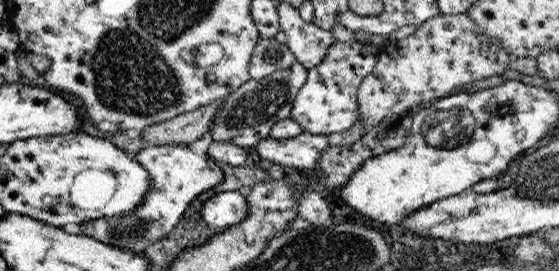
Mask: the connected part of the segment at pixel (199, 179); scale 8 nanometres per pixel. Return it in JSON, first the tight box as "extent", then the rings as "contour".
{"extent":[81,144,224,249],"contour":[[[183,144],[146,145],[135,155],[136,161],[149,173],[149,192],[133,212],[122,216],[101,217],[81,223],[81,233],[120,249],[133,249],[140,241],[158,242],[184,217],[189,203],[200,193],[212,189],[224,179],[218,162],[207,154],[197,155]]]}

